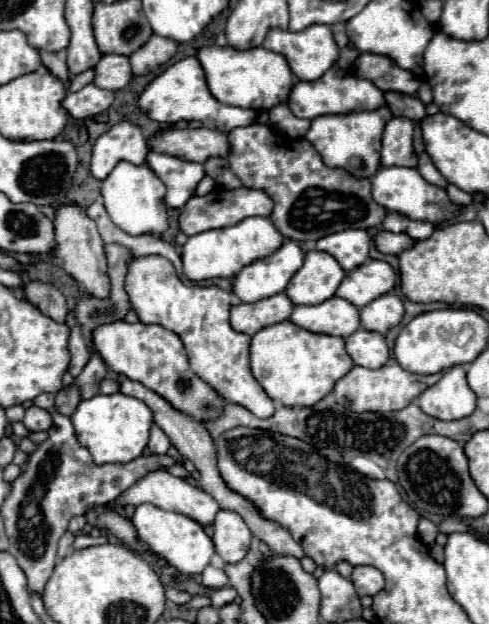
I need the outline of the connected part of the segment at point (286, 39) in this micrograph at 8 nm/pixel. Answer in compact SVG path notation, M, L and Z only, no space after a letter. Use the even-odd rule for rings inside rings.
M310 25L308 29L304 31L298 31L298 33L290 33L290 31L282 31L282 29L272 29L264 43L262 43L264 49L268 51L276 51L280 55L286 57L292 73L298 77L298 79L320 79L320 75L324 75L324 71L328 71L328 67L332 67L332 63L338 61L340 57L340 51L338 51L338 45L332 37L332 31L328 25Z

